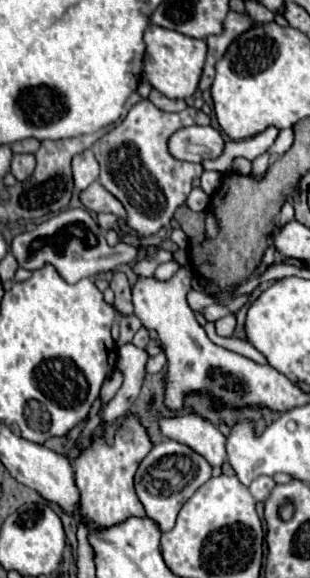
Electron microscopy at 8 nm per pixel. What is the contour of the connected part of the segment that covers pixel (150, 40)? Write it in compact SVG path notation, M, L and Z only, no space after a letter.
M149 25L145 31L145 61L143 61L143 79L163 95L171 99L187 99L197 91L197 83L203 71L207 43L201 39L187 37L183 33Z

